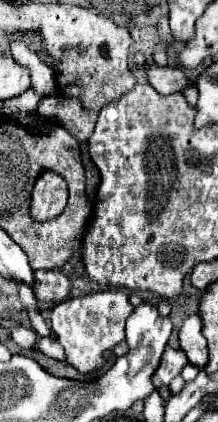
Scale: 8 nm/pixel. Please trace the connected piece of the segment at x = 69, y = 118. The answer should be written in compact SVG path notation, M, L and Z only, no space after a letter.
M50 95L40 103L38 111L44 117L54 119L58 125L66 127L68 133L78 139L78 143L90 139L96 125L96 115L86 115L82 107L78 107L78 99L62 99L60 95Z

